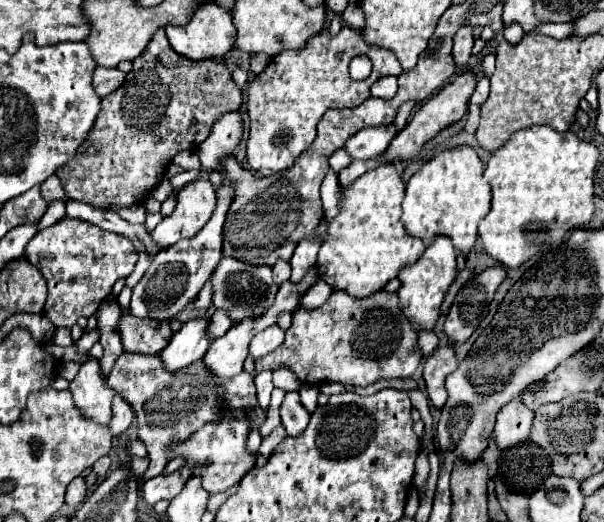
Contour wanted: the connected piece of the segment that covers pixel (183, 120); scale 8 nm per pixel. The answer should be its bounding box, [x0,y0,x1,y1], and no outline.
[57,28,241,210]

